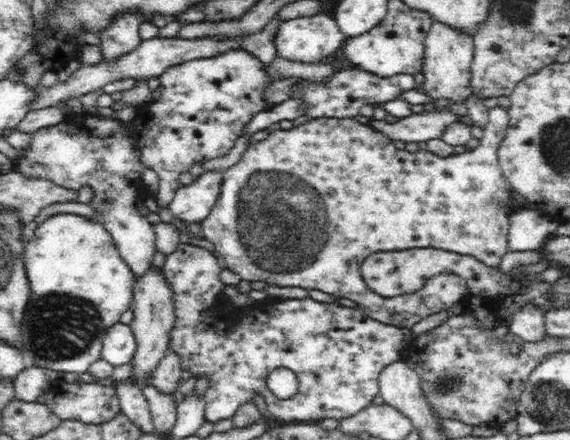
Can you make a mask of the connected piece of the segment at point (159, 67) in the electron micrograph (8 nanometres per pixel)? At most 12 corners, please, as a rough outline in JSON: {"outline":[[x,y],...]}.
{"outline":[[249,34],[154,37],[109,63],[81,64],[40,86],[33,109],[123,78],[160,76],[173,64],[237,50]]}

